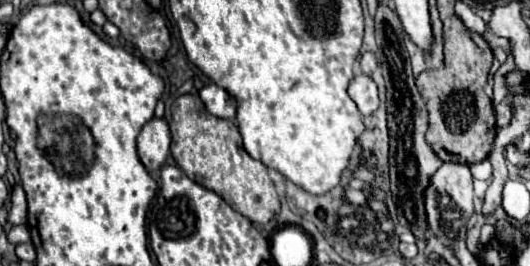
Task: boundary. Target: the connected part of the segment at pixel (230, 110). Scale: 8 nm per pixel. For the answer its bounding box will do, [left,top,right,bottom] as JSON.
[200,84,238,120]

